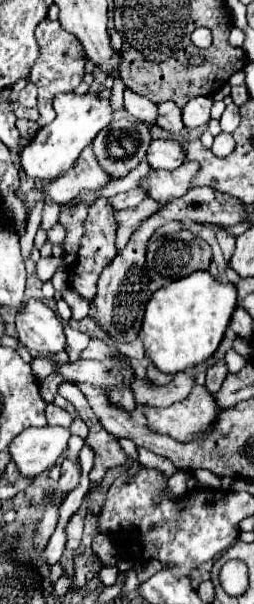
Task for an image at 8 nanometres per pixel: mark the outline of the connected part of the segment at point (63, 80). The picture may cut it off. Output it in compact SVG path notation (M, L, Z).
M50 19L40 21L38 27L36 27L36 41L38 41L38 47L40 47L40 55L34 61L28 79L38 87L38 111L40 111L38 125L48 125L54 119L52 97L56 93L74 91L82 83L86 57L84 57L84 49L78 43L78 39L72 33L64 31L58 21L50 21Z

